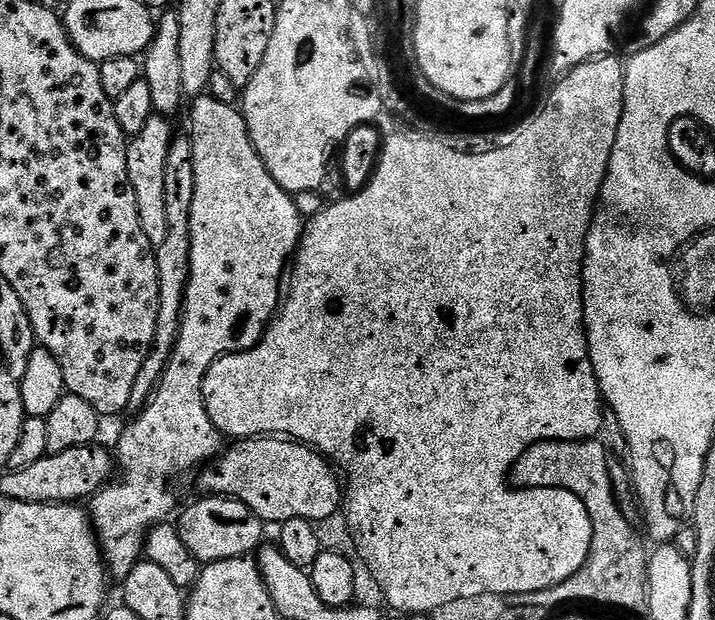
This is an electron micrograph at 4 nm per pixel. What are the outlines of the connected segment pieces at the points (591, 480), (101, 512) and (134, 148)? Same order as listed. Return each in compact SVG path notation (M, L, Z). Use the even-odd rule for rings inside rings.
M603 439L590 440L543 440L531 444L521 456L516 459L510 469L510 480L518 488L556 488L566 490L586 506L586 514L591 520L591 546L587 560L580 567L586 570L594 560L604 560L614 564L616 568L624 570L630 580L638 588L648 588L648 558L649 553L644 552L641 542L626 518L637 517L638 506L634 486L631 482L629 469L616 459L608 461L608 452L604 449ZM613 492L618 495L615 499Z
M207 94L195 97L191 103L192 129L190 129L190 135L192 149L194 150L194 206L190 214L190 270L188 271L188 285L184 291L184 313L180 319L178 338L168 359L168 365L164 367L160 381L156 384L156 391L152 393L152 397L149 398L147 404L133 415L136 417L125 426L124 433L120 436L120 441L117 442L116 448L114 447L114 464L118 469L118 475L109 480L104 487L99 488L95 496L91 497L90 500L90 505L92 504L92 508L90 507L92 529L95 530L96 540L100 544L100 551L104 557L104 566L108 569L111 579L116 582L123 582L130 574L130 570L134 570L134 566L140 563L144 556L144 544L148 540L149 532L157 524L167 521L171 517L168 515L172 511L174 511L173 513L177 511L176 492L172 489L172 480L186 475L187 472L194 471L193 473L195 473L201 466L207 465L221 455L221 434L214 426L214 422L210 422L210 414L204 405L204 376L210 370L210 366L214 366L216 360L221 360L223 356L228 356L232 352L245 352L260 343L261 338L264 337L265 330L272 323L273 316L276 315L281 307L282 284L280 288L280 279L283 276L285 279L286 269L289 267L290 261L295 257L297 248L300 247L300 237L304 234L306 223L305 217L298 214L298 206L293 193L287 192L285 188L278 186L278 182L274 182L274 178L270 174L270 170L266 170L258 150L254 150L254 142L248 133L243 111L239 107L226 102L218 102L213 96Z
M153 114L142 134L128 140L126 166L130 174L130 186L134 186L134 198L138 202L138 222L142 222L142 231L153 246L161 244L166 238L166 154L170 152L174 135L172 123L169 117Z

